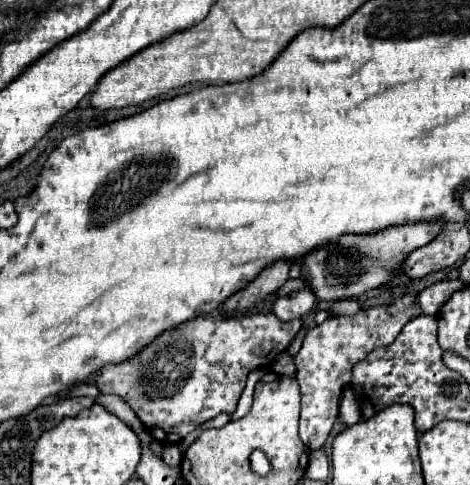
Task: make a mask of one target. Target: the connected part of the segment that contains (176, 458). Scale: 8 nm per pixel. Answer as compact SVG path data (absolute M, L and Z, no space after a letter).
M165 444L163 447L162 460L168 464L168 466L178 466L182 456L180 456L180 448L173 444Z

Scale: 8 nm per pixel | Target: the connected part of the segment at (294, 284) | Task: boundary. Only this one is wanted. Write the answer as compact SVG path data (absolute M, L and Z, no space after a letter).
M302 278L288 279L283 286L281 286L275 294L277 296L286 296L300 288L306 288L306 283Z

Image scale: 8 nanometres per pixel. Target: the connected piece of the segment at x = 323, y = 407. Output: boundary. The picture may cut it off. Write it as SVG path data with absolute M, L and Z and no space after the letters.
M404 294L394 298L390 304L370 306L354 316L328 316L326 322L308 330L300 352L294 358L296 380L302 392L302 414L300 414L300 438L304 446L316 450L324 446L340 406L342 388L352 380L352 366L368 352L380 346L388 346L402 332L404 324L422 314L418 306L418 294Z

